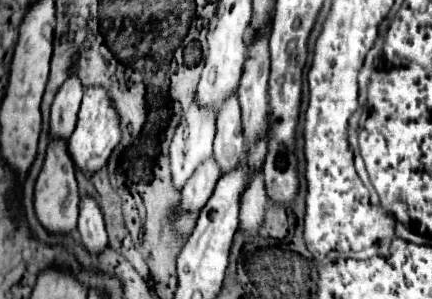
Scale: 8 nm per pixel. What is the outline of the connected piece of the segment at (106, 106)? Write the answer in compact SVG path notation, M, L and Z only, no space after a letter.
M87 87L85 93L83 93L83 103L81 103L81 111L79 111L77 129L71 135L71 139L67 141L69 143L67 151L69 151L75 167L81 173L93 175L95 171L99 171L107 163L111 151L119 145L119 139L121 139L119 115L117 115L107 91L103 87Z

